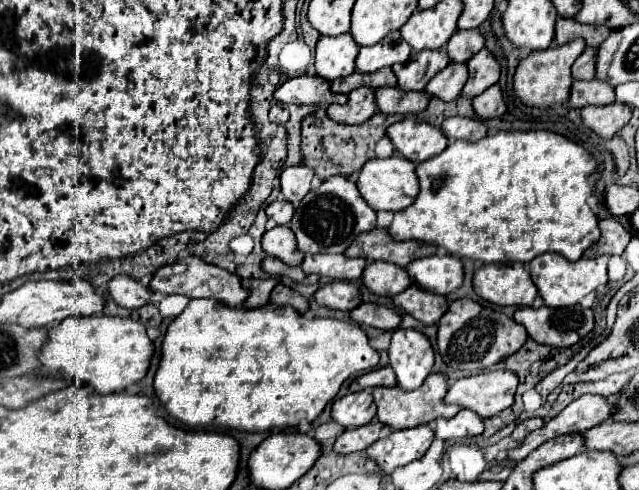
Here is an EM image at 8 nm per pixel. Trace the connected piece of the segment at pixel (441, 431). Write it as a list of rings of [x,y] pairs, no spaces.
[[[462,409],[452,419],[436,419],[434,421],[434,433],[438,439],[462,439],[462,437],[474,437],[484,431],[484,419],[476,415],[470,409]]]

